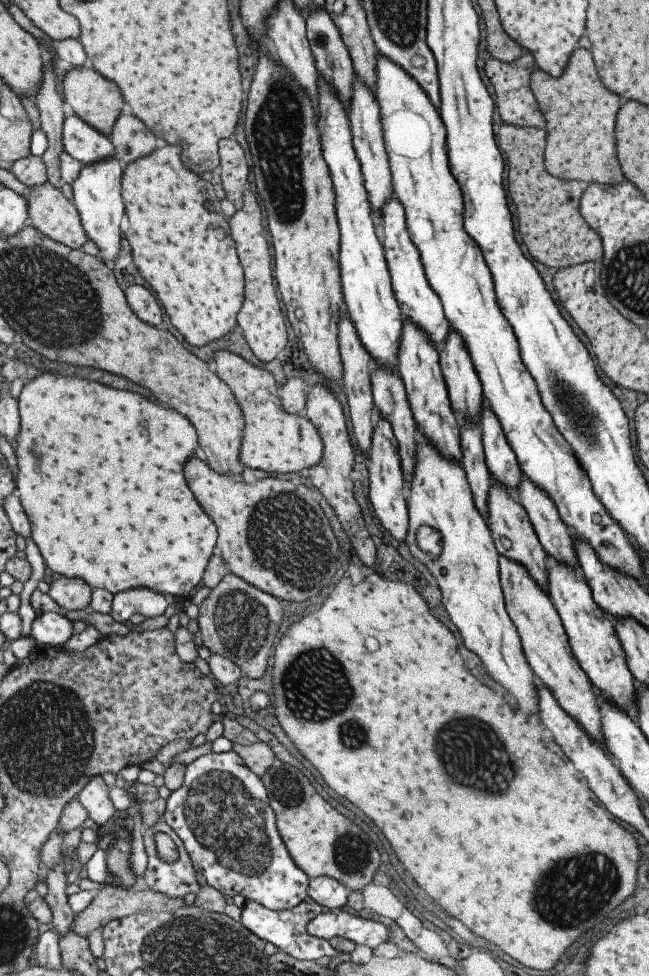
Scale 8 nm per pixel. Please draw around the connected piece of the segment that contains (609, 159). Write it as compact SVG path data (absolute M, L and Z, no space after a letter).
M575 48L559 78L548 76L547 72L535 66L529 82L531 93L545 120L545 171L562 180L583 180L587 185L615 185L623 181L624 175L617 164L613 146L613 120L619 108L619 98L601 86L591 54Z

